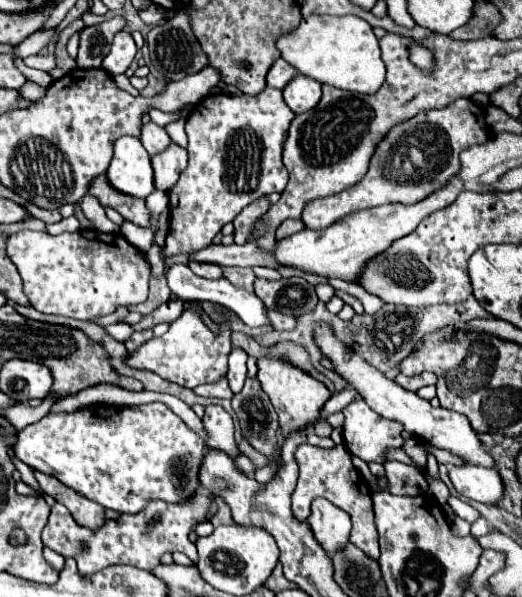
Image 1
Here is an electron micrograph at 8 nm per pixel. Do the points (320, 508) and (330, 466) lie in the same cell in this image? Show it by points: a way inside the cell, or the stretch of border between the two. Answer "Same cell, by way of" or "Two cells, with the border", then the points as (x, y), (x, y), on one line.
Two cells, with the border (307, 520), (311, 514), (311, 503), (316, 498), (324, 497), (351, 516), (352, 529), (349, 540)

